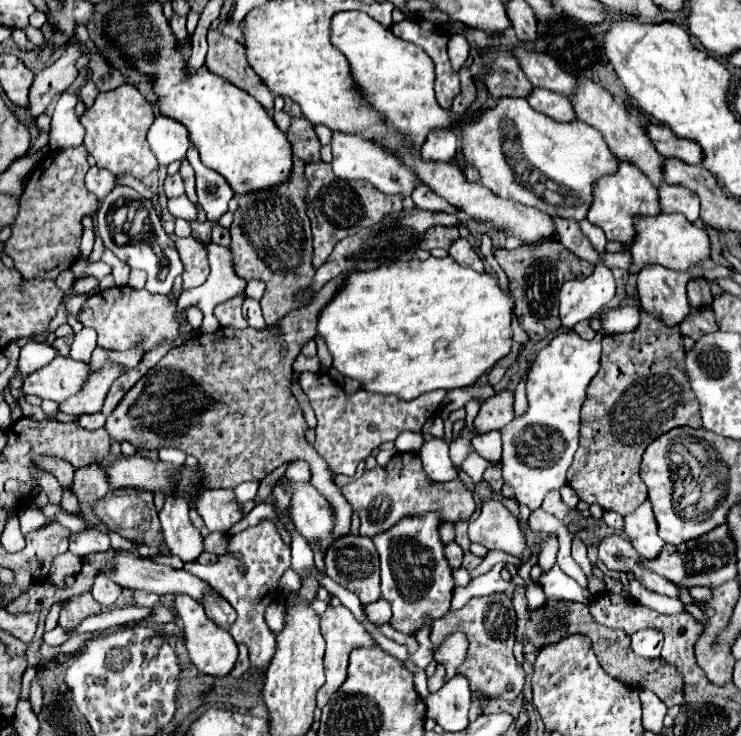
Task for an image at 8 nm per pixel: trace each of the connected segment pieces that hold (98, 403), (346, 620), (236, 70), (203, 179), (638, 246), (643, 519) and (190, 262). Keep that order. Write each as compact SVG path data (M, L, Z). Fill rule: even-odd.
M114 364L104 366L100 372L94 372L88 378L88 384L84 384L84 388L72 396L72 400L64 400L58 404L60 412L64 414L94 414L102 410L104 398L108 388L112 386L112 382L120 376L120 368Z
M338 606L338 608L328 608L322 618L320 618L320 626L322 626L322 636L326 640L326 656L324 656L324 666L326 666L326 684L320 688L318 692L318 708L324 708L330 700L330 694L334 694L346 680L346 668L348 668L348 656L352 652L352 648L356 646L364 646L364 648L372 648L376 646L374 638L364 630L364 626L354 618L354 614L346 608L346 606Z
M218 30L208 32L206 68L218 76L224 76L228 82L236 84L238 88L246 90L266 110L274 106L274 96L270 94L266 84L260 80L260 76L252 70L252 66L246 60L244 44L224 36Z
M188 148L186 160L196 172L198 204L206 210L208 220L220 220L220 216L228 210L228 202L234 196L230 184L224 180L224 176L220 176L218 172L212 172L212 168L206 168L200 162L196 148Z
M660 214L660 216L648 216L636 220L636 232L638 232L636 242L630 248L632 254L630 274L637 274L642 266L650 266L650 264L686 272L692 266L698 266L702 260L710 258L710 242L706 230L688 222L682 214Z
M646 500L636 512L628 514L624 518L626 526L624 532L630 538L630 542L634 544L634 548L648 560L654 560L654 556L660 554L660 550L664 548L664 540L658 536L658 524L652 512L650 502Z
M192 236L188 238L176 238L176 250L180 254L180 260L184 264L184 274L182 274L182 290L190 290L194 286L204 284L208 278L208 258L206 258L206 248L196 242Z

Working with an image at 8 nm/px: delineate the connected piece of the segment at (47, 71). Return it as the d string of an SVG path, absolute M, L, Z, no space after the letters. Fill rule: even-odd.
M74 42L70 46L66 46L64 54L50 64L48 68L44 68L36 78L34 84L29 90L29 110L33 117L46 112L46 108L52 104L52 100L56 96L60 96L62 92L68 90L68 86L76 80L78 70L74 66L74 62L82 56L80 52L80 42Z

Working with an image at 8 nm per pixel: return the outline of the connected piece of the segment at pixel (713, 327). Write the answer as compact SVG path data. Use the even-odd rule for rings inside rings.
M710 308L692 310L692 314L680 324L682 336L688 336L692 340L698 340L700 336L704 336L704 332L716 332L716 330L718 330L718 324Z

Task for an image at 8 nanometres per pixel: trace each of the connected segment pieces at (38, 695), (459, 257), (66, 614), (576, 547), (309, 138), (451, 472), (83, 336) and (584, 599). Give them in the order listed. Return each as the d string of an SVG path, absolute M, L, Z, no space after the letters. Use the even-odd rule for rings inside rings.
M34 680L34 682L32 682L32 690L30 690L30 704L32 704L34 714L40 714L40 708L42 708L42 690L40 690L38 680Z
M458 238L454 244L452 244L452 248L448 250L448 254L460 264L460 266L470 266L470 268L474 268L474 270L484 270L484 266L482 266L482 260L480 260L480 256L474 252L474 248L468 244L468 240L464 240L464 238Z
M90 592L72 596L66 602L62 602L58 626L62 626L62 628L76 628L86 616L98 614L98 612L100 612L100 604L92 598Z
M578 536L572 540L572 556L574 556L574 560L582 566L582 570L584 570L586 574L590 574L590 560L588 560L588 556L586 556L586 544L584 544Z
M292 118L292 124L286 132L288 142L292 144L294 156L304 162L320 160L320 140L314 132L314 126L306 118Z
M432 438L424 442L418 456L424 464L424 470L428 472L428 476L432 476L434 482L448 482L458 478L458 472L448 454L448 444L444 440Z
M82 328L82 330L76 334L76 338L74 338L72 346L70 346L70 356L72 356L72 360L88 362L94 348L96 348L96 330Z
M552 566L548 572L544 572L536 584L540 584L544 588L544 594L548 598L566 598L572 602L582 602L582 604L590 604L592 596L590 592L580 586L576 580L572 580L570 576L566 576L560 566Z

